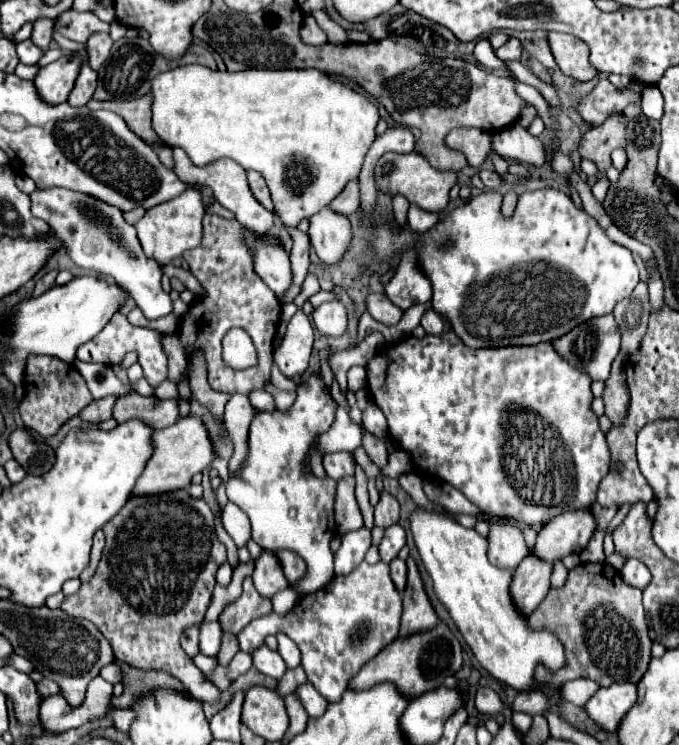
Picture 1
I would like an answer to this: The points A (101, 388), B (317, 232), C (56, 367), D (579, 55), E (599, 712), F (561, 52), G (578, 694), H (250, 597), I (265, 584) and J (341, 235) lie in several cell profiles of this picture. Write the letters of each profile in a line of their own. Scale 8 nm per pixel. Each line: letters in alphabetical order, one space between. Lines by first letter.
A
B J
C
D F
E
G
H
I

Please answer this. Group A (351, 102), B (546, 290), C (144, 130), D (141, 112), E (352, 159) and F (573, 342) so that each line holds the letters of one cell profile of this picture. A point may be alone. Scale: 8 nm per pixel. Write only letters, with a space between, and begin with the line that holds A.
A E
B
C D
F

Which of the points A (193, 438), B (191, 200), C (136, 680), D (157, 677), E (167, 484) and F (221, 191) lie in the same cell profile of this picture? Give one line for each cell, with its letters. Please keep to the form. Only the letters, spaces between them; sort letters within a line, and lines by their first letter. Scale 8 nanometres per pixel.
A E
B
C D
F

